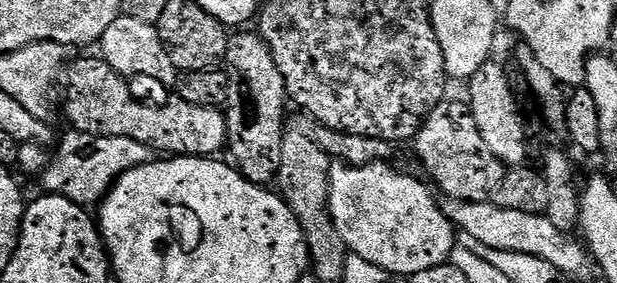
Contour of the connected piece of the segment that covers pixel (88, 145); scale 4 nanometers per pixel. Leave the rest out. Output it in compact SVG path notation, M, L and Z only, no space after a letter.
M67 132L59 147L47 159L47 166L41 173L43 190L48 194L59 194L84 208L100 203L113 183L135 166L152 161L153 152L140 142L123 136L93 136L78 132Z

